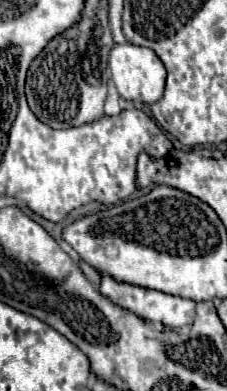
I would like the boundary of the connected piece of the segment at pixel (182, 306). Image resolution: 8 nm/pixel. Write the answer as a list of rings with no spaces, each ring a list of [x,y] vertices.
[[[101,274],[99,292],[105,294],[111,302],[119,304],[121,308],[131,310],[149,322],[163,322],[169,328],[183,328],[183,326],[193,324],[193,320],[195,320],[195,302],[193,300],[173,296],[173,294],[165,294],[159,290],[151,290],[151,288],[141,288],[141,286],[127,284],[127,282],[119,282],[119,280],[113,280],[109,274]]]

